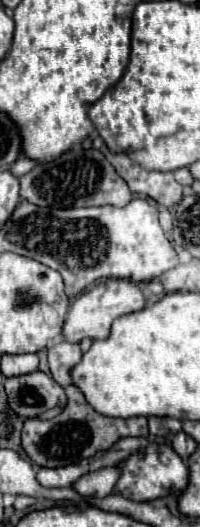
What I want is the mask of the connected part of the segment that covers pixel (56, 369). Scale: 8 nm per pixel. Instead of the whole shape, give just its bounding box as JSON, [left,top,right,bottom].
[49,339,81,387]

